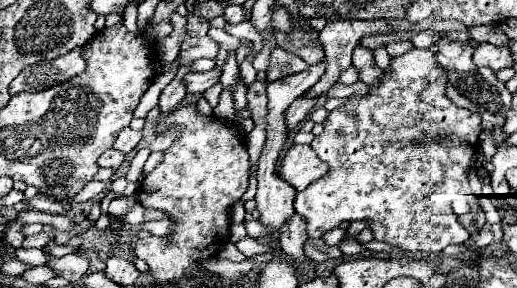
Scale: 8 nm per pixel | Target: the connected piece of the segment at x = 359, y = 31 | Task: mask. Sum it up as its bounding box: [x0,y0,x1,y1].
[304,18,435,98]

